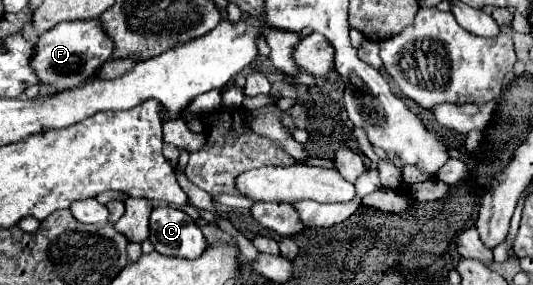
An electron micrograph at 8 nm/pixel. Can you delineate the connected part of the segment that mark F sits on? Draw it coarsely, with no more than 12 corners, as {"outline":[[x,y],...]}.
{"outline":[[99,19],[39,35],[29,65],[41,85],[79,87],[111,57]]}

